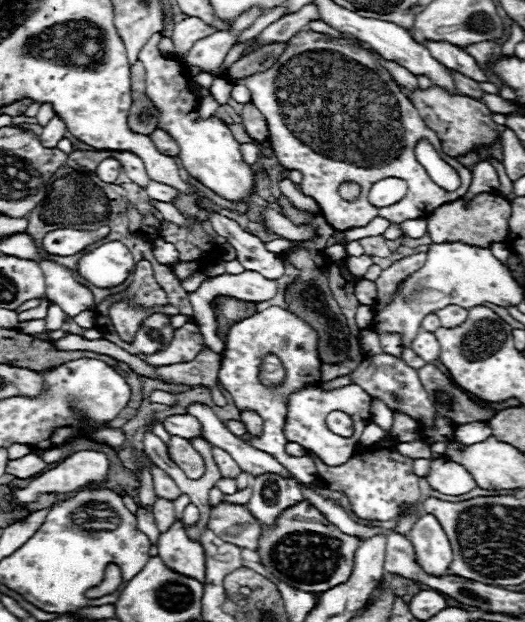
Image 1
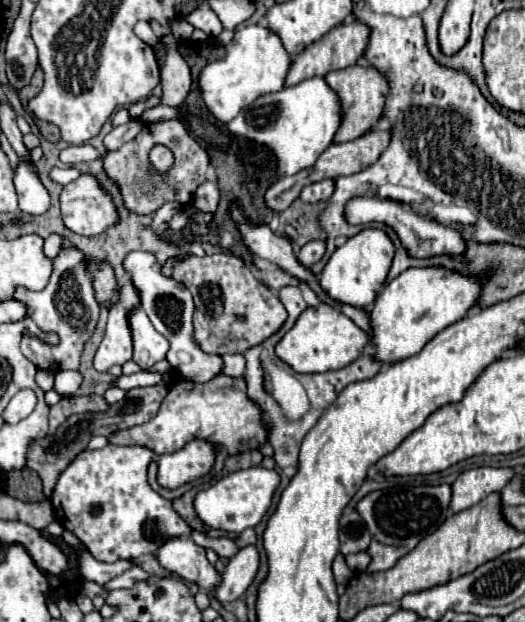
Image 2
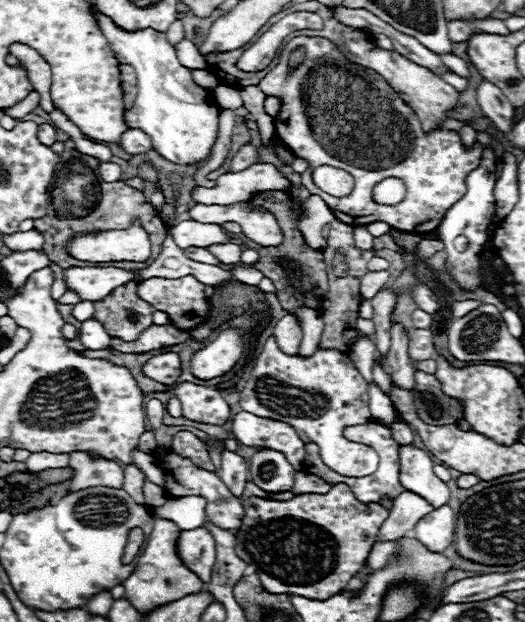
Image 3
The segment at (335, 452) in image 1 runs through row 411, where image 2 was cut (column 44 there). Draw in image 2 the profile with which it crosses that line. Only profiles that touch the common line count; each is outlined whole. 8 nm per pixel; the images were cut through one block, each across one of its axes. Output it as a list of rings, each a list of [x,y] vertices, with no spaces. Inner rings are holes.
[[[76,246],[62,248],[54,258],[54,272],[50,276],[48,286],[40,292],[18,288],[18,292],[14,292],[14,298],[28,306],[28,316],[44,332],[56,332],[60,338],[60,342],[54,346],[40,342],[38,338],[30,338],[30,342],[22,342],[22,354],[40,370],[78,370],[84,346],[92,338],[100,318],[100,304],[96,300],[94,280],[88,272],[88,256]]]

